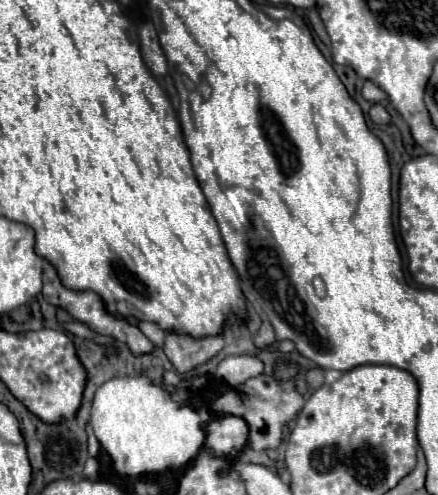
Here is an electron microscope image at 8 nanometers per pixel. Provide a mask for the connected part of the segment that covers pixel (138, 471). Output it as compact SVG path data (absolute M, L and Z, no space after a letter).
M120 376L104 382L94 394L90 422L98 442L110 454L114 470L130 478L182 468L198 456L206 440L198 412L186 402L174 400L166 386L154 384L148 376Z

